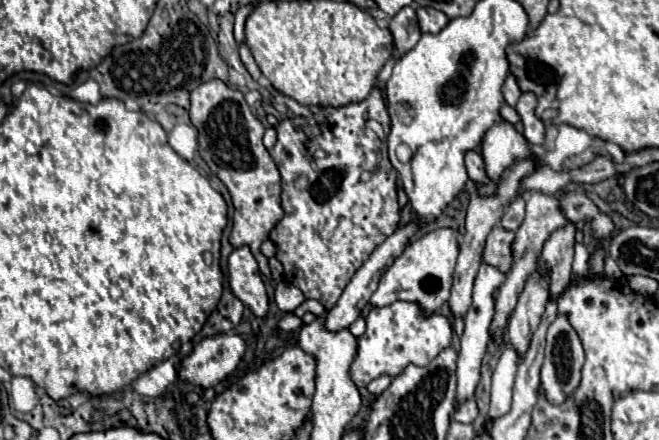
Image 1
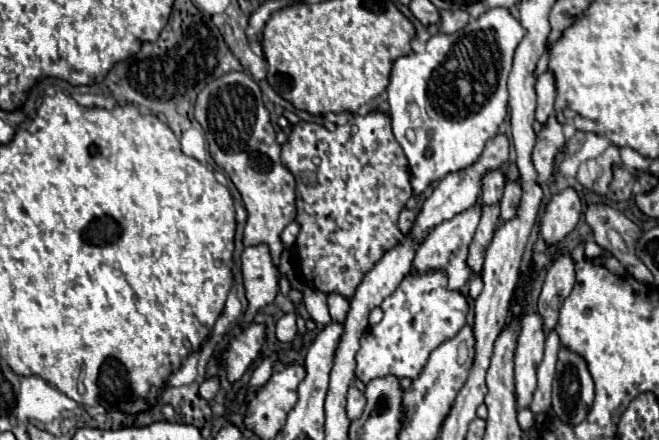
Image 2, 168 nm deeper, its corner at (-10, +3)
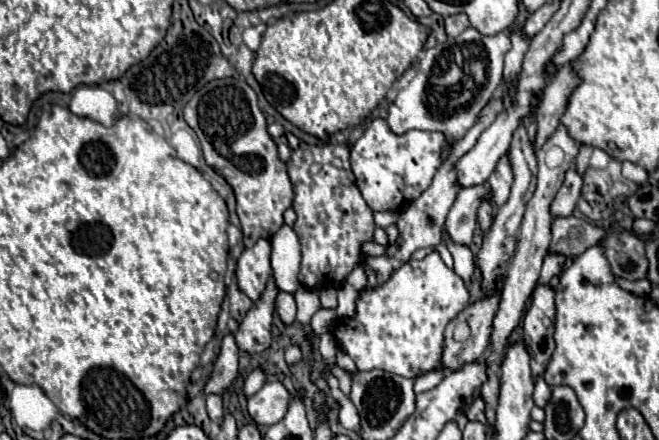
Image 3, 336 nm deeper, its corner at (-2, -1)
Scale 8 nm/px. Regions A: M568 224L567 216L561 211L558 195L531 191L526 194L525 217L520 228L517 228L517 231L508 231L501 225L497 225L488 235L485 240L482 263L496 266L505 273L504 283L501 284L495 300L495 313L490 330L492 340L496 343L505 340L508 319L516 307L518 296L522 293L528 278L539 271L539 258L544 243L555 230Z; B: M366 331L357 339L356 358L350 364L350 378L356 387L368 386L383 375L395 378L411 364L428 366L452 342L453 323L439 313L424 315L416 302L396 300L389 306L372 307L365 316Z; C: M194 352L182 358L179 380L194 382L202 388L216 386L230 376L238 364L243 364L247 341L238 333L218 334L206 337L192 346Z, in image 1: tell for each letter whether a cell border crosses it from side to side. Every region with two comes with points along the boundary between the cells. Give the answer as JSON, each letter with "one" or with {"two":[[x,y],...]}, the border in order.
{"A":{"two":[[515,231],[511,243],[512,263],[505,273]]},"B":"one","C":"one"}

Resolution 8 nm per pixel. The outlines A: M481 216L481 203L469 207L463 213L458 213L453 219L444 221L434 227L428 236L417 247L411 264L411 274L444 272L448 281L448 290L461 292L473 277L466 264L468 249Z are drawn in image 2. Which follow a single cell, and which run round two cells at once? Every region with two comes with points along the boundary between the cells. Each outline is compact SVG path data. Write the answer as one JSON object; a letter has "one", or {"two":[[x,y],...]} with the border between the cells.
{"A":"one"}

